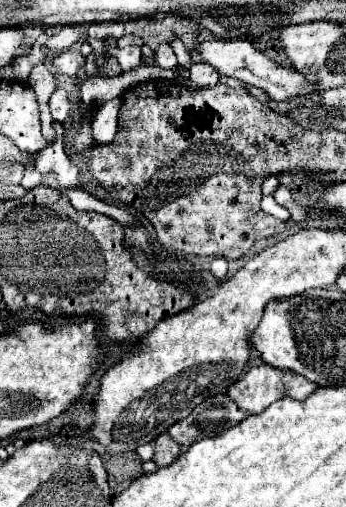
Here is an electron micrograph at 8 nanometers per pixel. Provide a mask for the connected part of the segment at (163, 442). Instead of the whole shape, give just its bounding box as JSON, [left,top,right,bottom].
[152,432,180,466]

